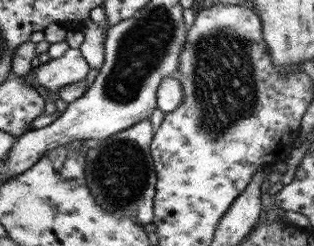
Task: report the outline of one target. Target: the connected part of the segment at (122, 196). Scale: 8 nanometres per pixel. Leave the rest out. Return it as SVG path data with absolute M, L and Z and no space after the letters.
M150 119L119 132L110 138L99 140L96 148L84 149L88 187L96 196L97 204L115 216L133 218L144 227L153 220L156 172L154 158L149 154L153 138Z

